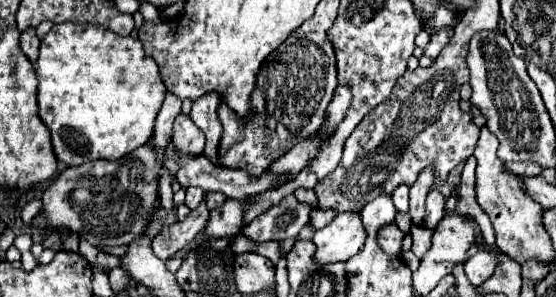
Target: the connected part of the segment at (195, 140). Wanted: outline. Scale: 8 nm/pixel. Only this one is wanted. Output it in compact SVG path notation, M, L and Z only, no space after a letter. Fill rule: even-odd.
M180 113L178 119L174 121L174 145L182 151L182 153L190 153L190 155L200 155L204 151L204 143L206 137L202 135L202 131L198 131L198 127L194 127L194 121Z

